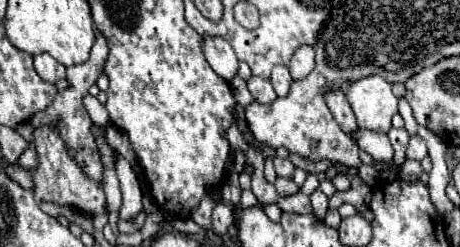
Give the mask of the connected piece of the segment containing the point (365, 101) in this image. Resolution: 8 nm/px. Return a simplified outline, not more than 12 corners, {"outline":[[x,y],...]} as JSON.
{"outline":[[378,75],[350,85],[358,127],[388,133],[398,113],[390,83]]}

